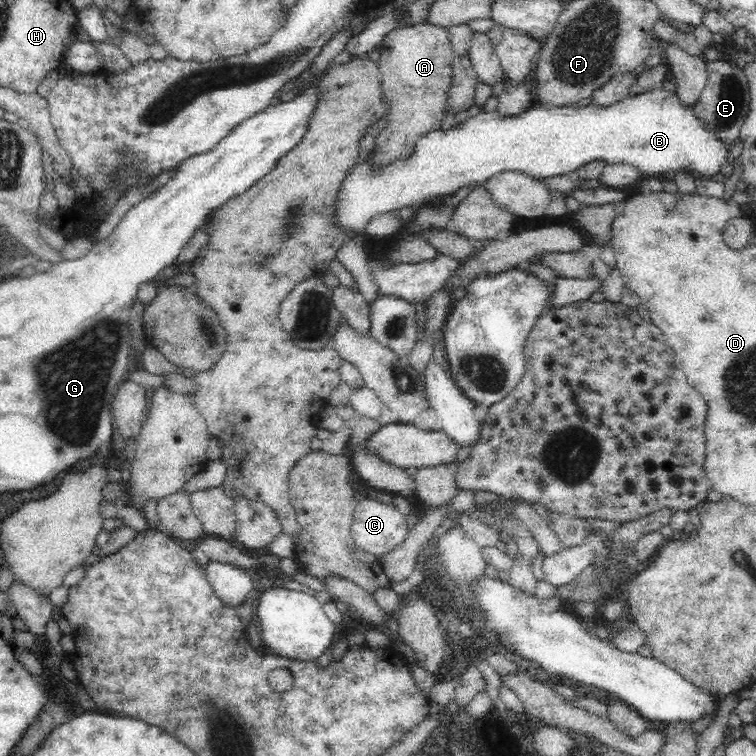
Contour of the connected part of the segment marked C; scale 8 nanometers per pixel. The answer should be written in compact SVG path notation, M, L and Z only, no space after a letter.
M358 498L351 524L351 535L358 548L366 553L382 558L391 550L398 549L409 533L410 527L411 520L405 518L392 505L386 505L375 499Z

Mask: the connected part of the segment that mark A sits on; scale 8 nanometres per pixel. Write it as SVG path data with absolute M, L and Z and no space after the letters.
M426 23L398 27L391 30L381 42L380 61L382 97L389 112L387 125L375 141L373 164L388 164L404 160L414 150L412 144L418 136L438 130L447 110L447 99L453 83L451 67L452 47L446 27Z

